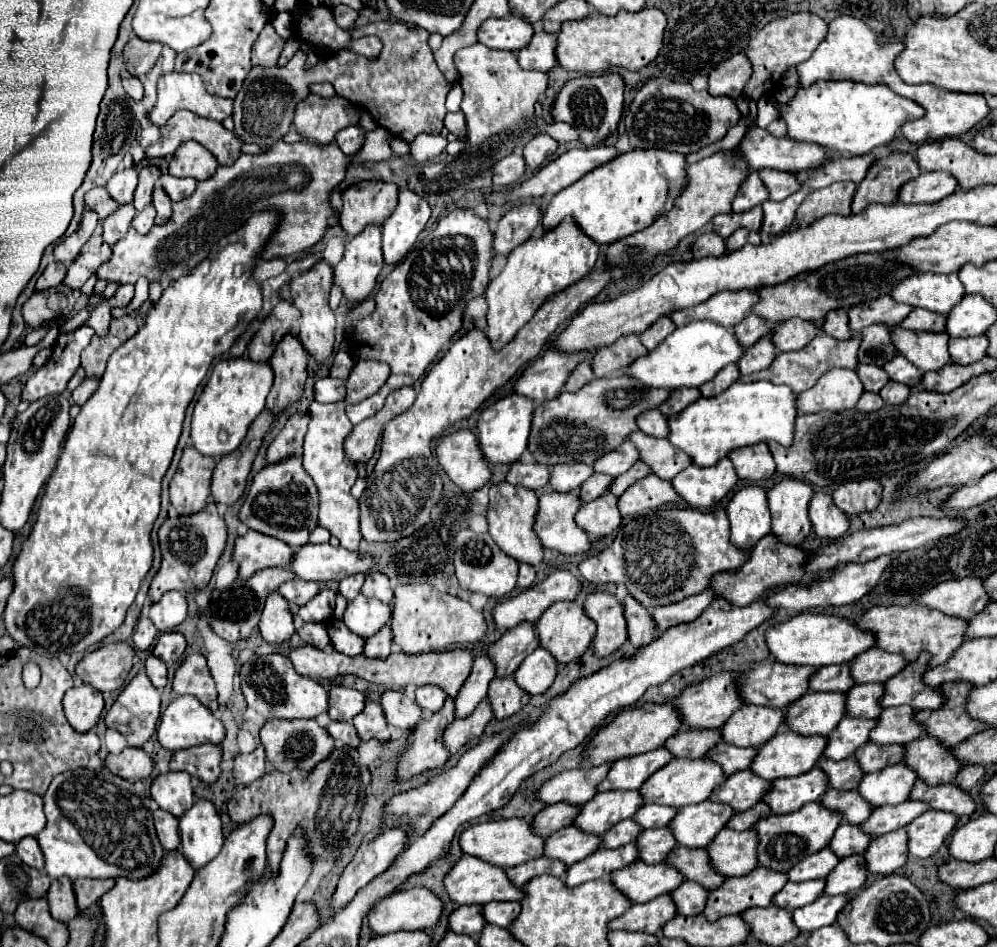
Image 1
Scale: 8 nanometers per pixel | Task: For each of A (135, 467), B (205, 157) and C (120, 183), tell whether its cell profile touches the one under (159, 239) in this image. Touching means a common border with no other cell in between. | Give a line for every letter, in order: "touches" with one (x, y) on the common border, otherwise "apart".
A: touches (230, 233)
B: touches (210, 176)
C: apart

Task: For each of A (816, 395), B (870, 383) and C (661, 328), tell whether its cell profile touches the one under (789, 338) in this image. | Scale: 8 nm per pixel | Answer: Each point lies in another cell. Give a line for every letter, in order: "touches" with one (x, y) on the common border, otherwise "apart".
A: apart
B: apart
C: apart

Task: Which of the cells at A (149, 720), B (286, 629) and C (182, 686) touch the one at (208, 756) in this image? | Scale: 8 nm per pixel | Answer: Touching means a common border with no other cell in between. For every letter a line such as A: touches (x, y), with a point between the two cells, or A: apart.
A: apart
B: apart
C: apart

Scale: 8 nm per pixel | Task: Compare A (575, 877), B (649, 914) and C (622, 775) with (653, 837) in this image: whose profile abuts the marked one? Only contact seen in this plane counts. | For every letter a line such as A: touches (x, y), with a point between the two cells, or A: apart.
A: touches (638, 850)
B: apart
C: apart

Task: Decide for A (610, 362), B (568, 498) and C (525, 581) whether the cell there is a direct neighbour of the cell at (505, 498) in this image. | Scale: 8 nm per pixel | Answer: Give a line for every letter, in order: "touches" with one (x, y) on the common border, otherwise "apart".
A: apart
B: touches (535, 523)
C: touches (529, 563)

